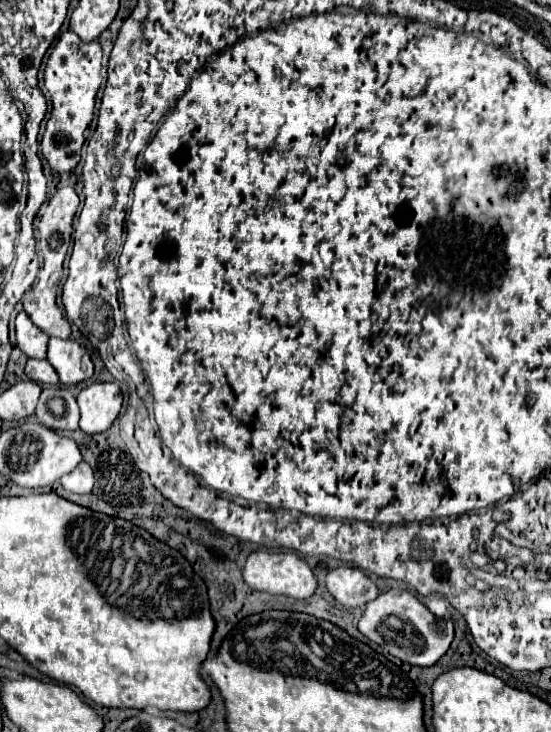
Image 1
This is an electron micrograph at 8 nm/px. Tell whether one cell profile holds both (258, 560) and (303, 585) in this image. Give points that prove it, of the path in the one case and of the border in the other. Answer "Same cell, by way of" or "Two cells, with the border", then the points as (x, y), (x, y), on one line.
Same cell, by way of (276, 580)

